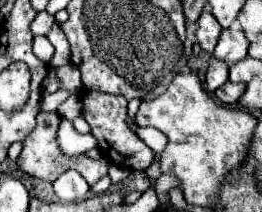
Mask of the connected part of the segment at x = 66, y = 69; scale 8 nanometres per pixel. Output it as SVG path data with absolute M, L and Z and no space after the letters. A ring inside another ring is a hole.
M64 64L64 66L60 66L56 72L58 72L60 88L70 90L72 94L82 94L80 72L78 72L78 68L74 68L74 64Z

